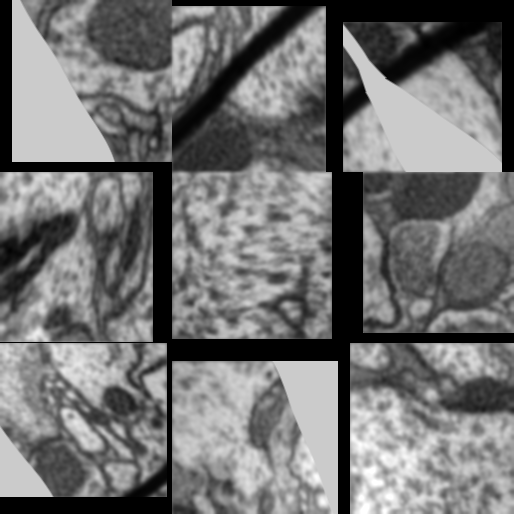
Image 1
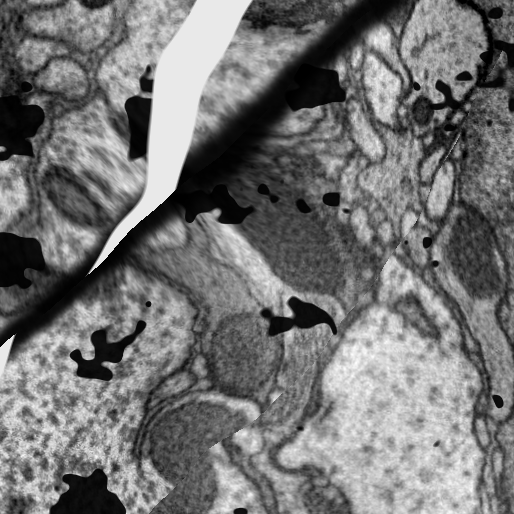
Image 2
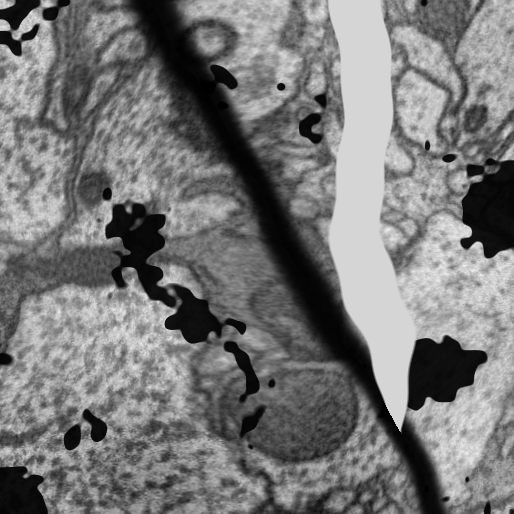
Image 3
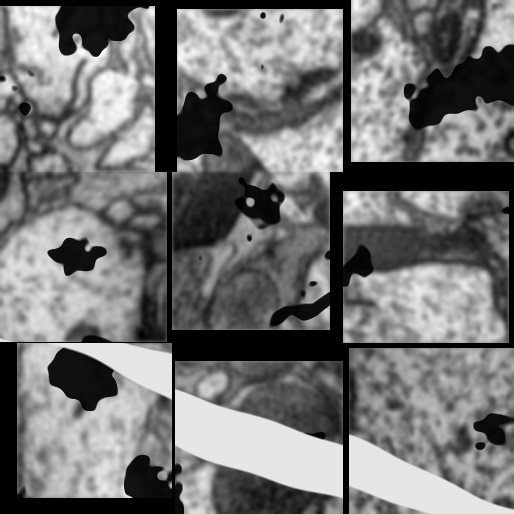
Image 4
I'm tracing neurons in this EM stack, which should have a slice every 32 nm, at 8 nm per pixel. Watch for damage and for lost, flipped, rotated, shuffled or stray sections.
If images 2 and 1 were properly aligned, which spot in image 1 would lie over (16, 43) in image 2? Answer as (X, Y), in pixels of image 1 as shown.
(143, 178)

